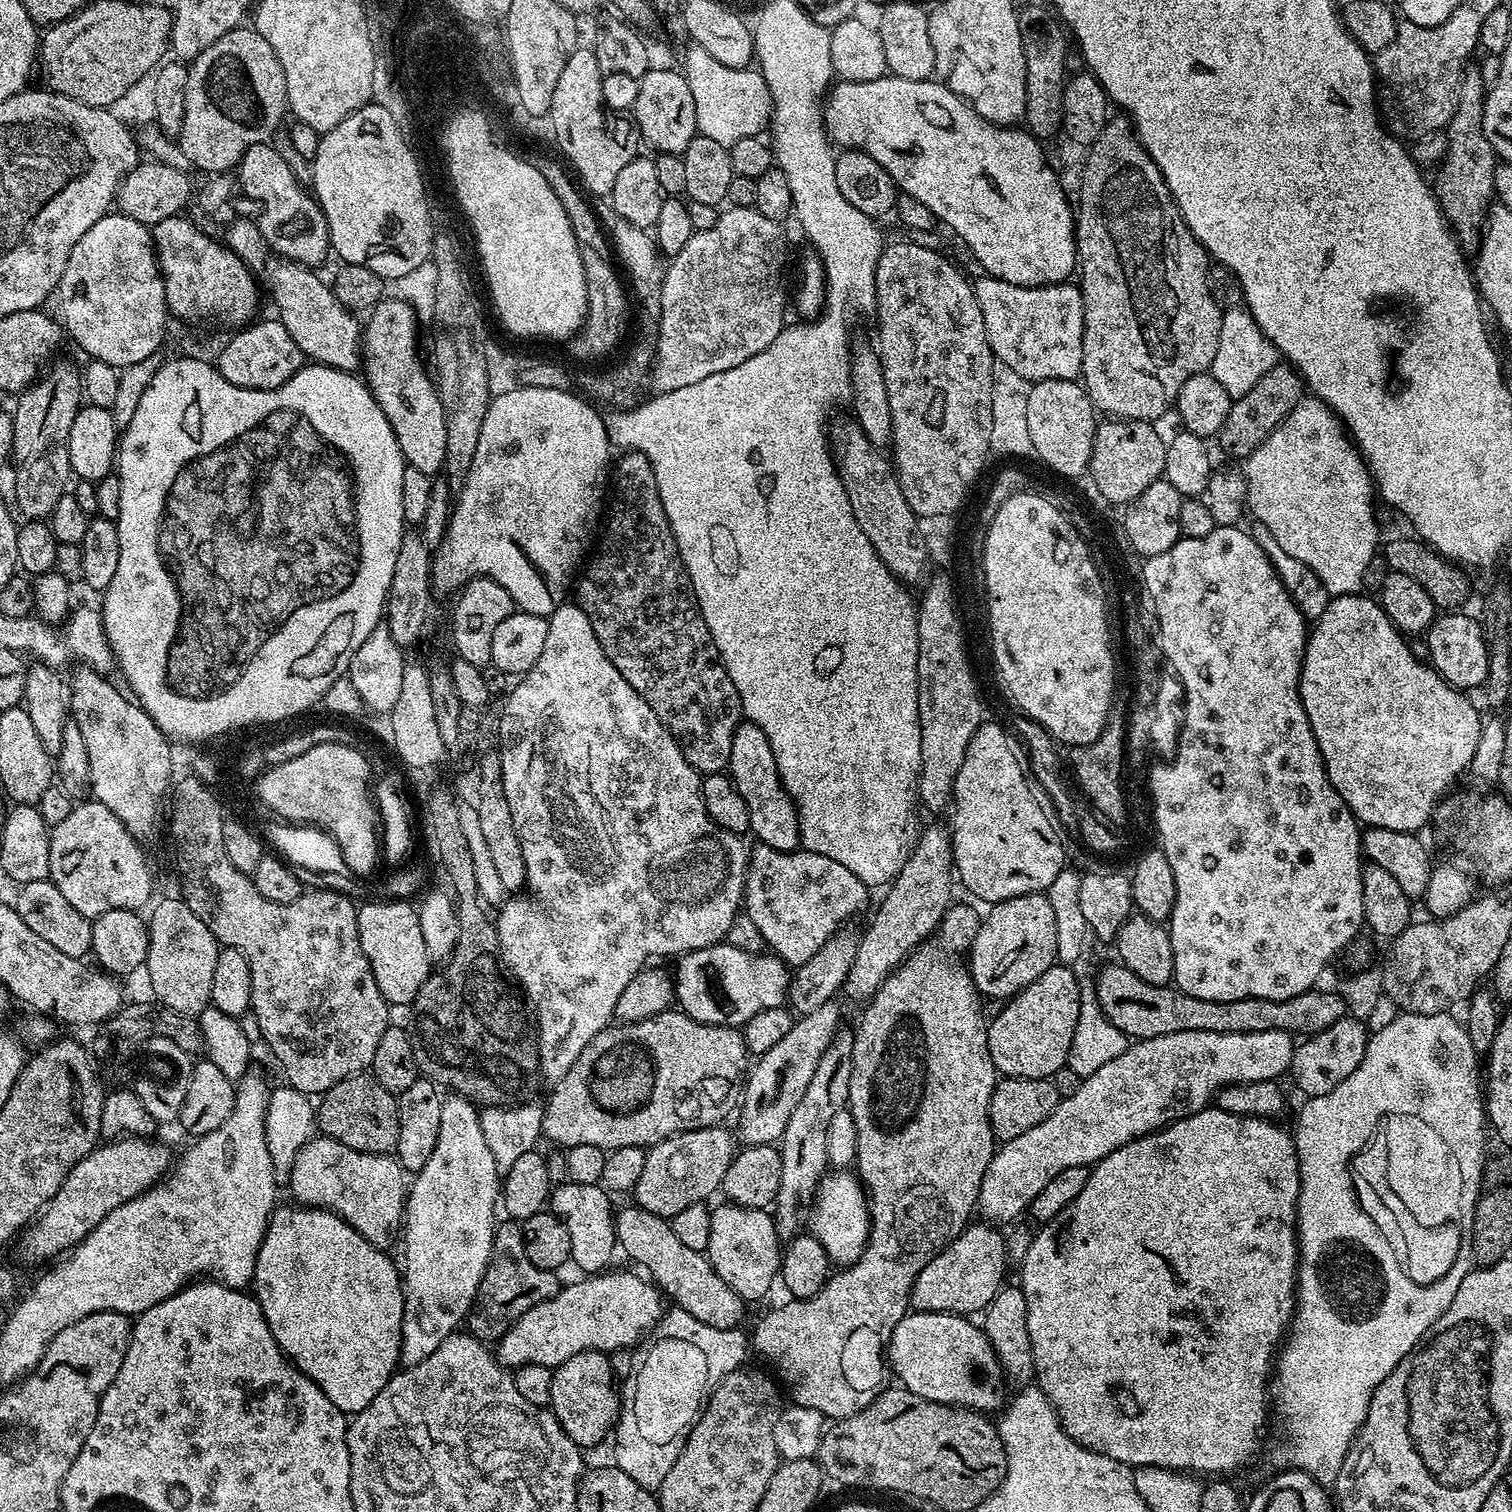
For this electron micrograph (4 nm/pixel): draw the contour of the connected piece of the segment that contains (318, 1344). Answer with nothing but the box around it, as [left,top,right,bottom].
[254,1207,404,1414]

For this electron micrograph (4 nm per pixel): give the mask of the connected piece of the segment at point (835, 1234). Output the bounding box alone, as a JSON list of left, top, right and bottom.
[806,1170,868,1266]

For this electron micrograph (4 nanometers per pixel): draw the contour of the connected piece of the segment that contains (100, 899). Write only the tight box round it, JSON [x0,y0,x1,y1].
[51,798,152,918]

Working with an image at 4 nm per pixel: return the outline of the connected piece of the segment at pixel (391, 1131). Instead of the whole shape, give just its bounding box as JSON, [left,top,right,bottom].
[316,1074,398,1156]

